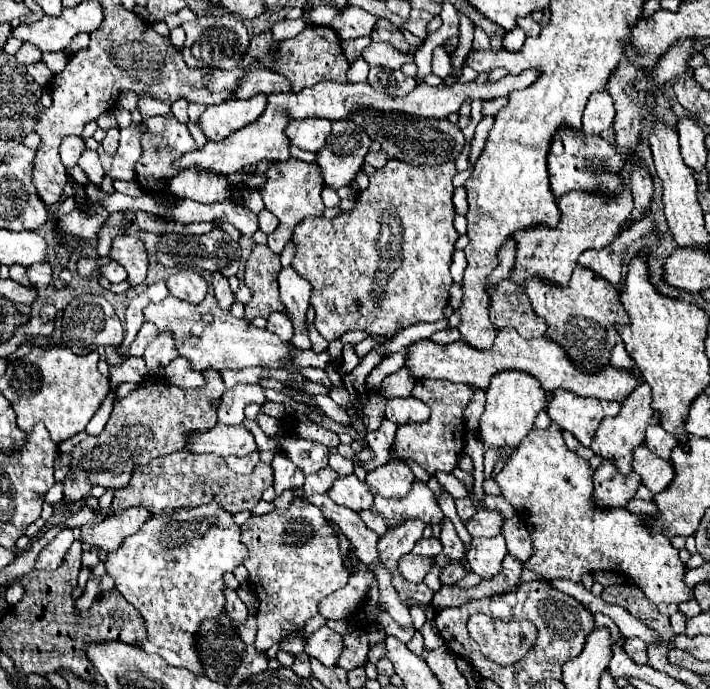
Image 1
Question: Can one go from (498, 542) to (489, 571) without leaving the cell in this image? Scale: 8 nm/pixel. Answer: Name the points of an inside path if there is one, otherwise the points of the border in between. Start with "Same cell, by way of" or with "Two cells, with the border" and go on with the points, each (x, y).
Same cell, by way of (494, 557)

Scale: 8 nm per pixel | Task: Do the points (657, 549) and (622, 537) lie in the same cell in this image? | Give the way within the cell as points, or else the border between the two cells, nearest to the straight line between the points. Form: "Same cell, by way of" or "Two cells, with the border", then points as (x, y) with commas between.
Same cell, by way of (640, 536)

